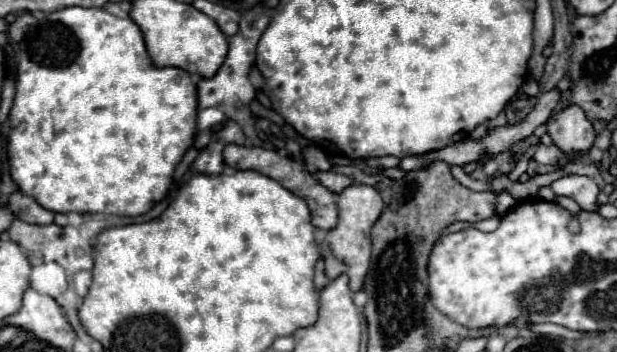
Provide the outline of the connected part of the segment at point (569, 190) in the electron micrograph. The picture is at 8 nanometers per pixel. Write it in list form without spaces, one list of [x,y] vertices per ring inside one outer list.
[[[576,174],[574,176],[564,176],[564,178],[556,180],[556,182],[552,182],[550,188],[556,194],[570,196],[586,212],[598,212],[598,208],[600,208],[600,202],[598,202],[600,188],[588,176],[576,176]]]

